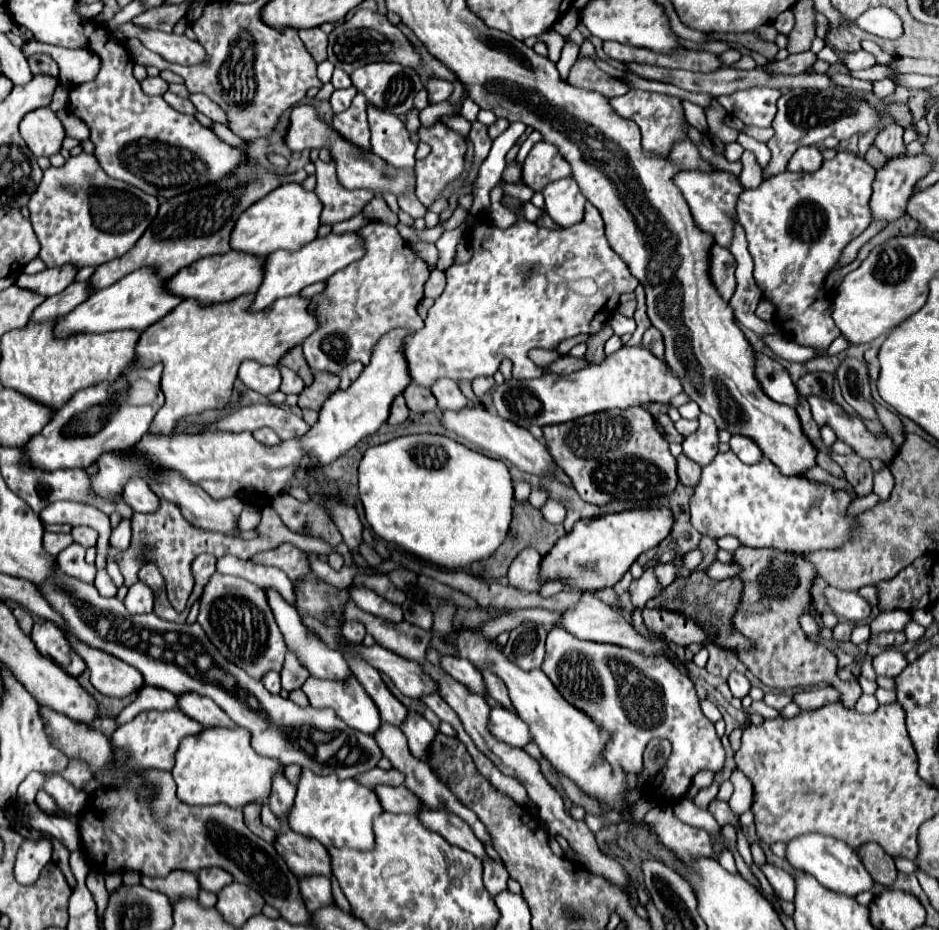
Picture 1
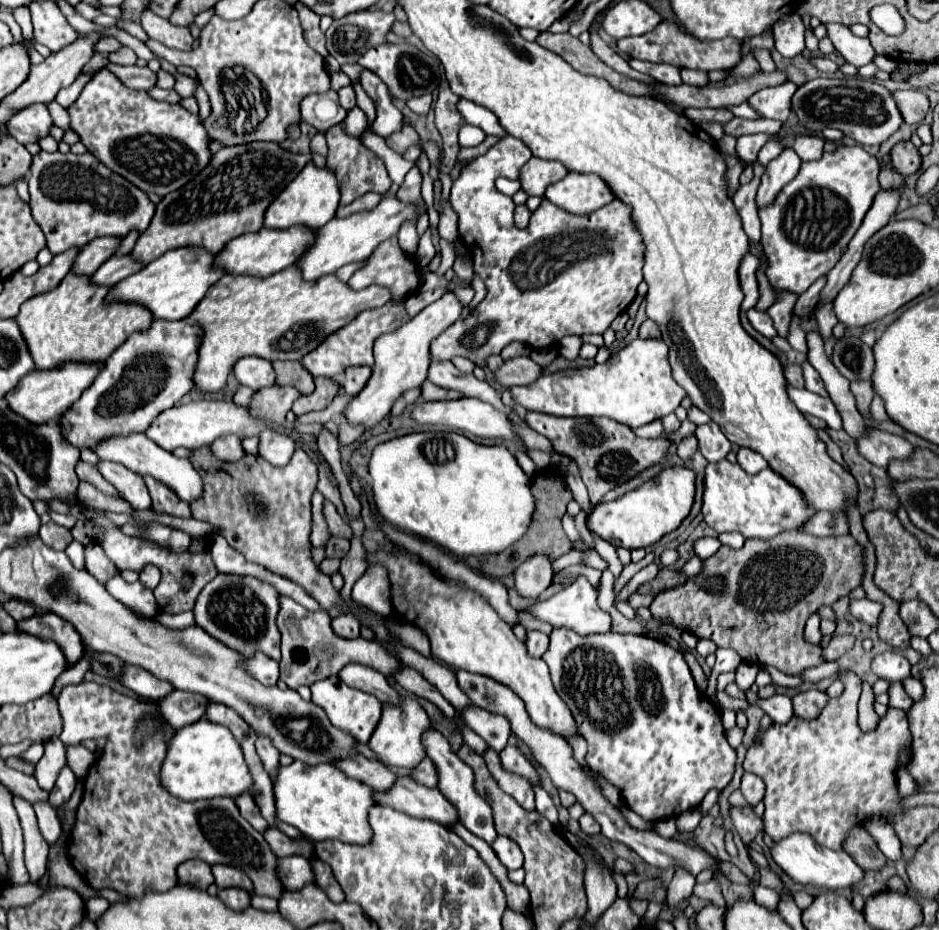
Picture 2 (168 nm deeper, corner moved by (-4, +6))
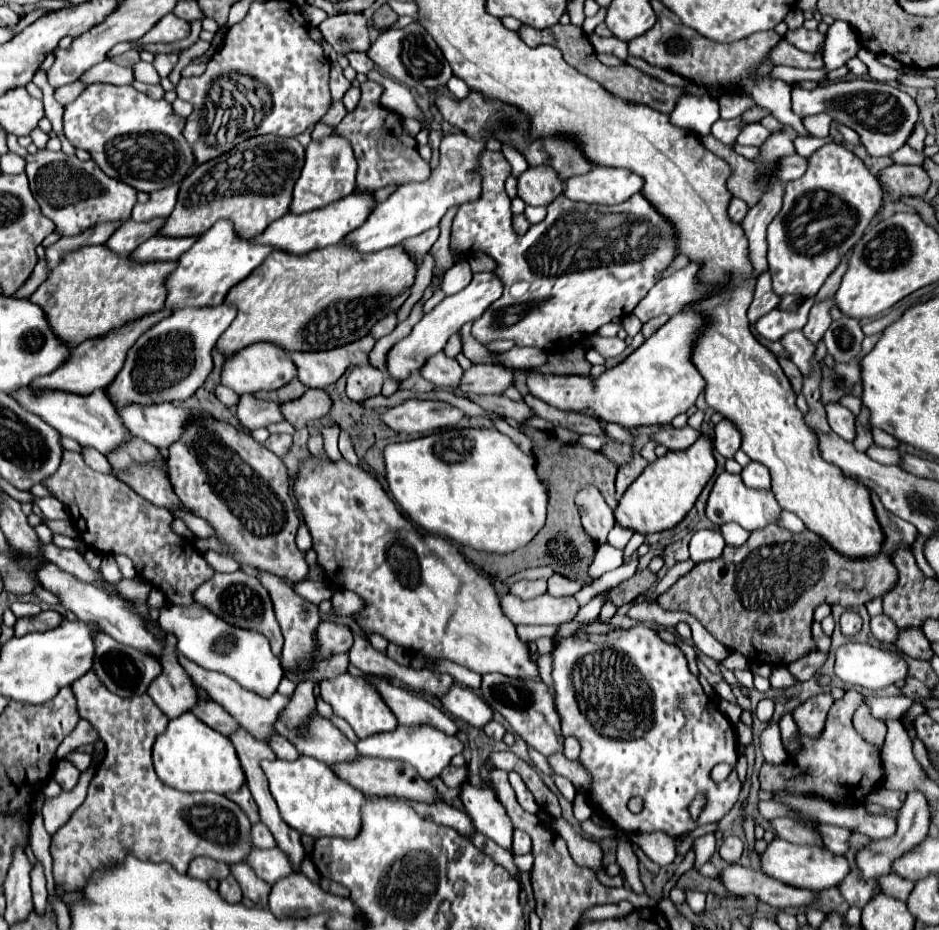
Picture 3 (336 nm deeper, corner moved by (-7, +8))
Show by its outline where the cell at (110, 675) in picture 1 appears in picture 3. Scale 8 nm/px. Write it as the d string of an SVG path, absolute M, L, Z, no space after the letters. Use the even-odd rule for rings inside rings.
M169 633L166 635L166 643L163 661L161 661L163 675L159 675L151 683L147 693L169 719L175 719L197 705L197 693L189 675L177 661L177 639Z

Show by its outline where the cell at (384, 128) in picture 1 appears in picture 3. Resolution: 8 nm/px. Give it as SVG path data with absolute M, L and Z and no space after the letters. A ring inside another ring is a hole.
M353 51L353 53L345 53L345 57L349 59L349 65L351 65L357 73L369 73L369 71L373 69L373 61L367 57L367 53Z

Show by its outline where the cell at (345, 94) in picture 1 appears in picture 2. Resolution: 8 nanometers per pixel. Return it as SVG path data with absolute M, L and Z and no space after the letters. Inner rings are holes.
M352 85L342 87L342 89L338 91L338 97L340 97L340 105L342 105L346 111L350 111L350 109L356 105L356 95L354 95L354 87L352 87Z

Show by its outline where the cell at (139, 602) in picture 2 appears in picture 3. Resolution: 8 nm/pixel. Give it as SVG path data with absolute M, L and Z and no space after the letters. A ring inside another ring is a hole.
M107 555L107 557L103 559L101 575L103 575L103 579L105 579L107 583L115 583L115 581L121 579L121 573L119 573L119 569L117 569L117 563L115 563L115 559L113 559L111 555Z

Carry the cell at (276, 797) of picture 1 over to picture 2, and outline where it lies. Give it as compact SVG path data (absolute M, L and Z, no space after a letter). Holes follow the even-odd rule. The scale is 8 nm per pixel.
M258 739L256 741L256 751L258 751L258 757L264 765L264 769L268 771L270 779L276 779L276 767L280 767L280 753L276 751L276 747L272 747L272 743L268 743L266 739Z

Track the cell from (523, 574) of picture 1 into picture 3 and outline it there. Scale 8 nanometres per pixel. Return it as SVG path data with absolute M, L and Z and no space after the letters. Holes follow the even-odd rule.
M523 579L523 581L517 581L515 585L509 587L509 593L511 593L511 595L517 595L517 597L521 597L521 599L539 597L539 595L543 595L545 591L547 591L547 581L543 581L543 579L537 579L537 581L527 581L527 579Z

